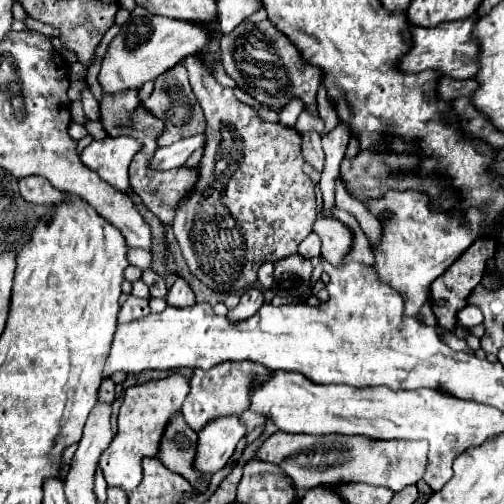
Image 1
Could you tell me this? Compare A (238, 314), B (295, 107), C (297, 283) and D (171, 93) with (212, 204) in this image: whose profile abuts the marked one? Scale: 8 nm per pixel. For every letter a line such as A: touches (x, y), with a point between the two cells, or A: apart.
A: touches (248, 288)
B: touches (286, 126)
C: touches (285, 257)
D: touches (195, 96)

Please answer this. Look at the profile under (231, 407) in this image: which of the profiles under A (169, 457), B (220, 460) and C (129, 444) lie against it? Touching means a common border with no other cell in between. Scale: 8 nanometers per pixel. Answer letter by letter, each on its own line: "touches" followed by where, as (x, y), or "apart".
A: touches (187, 423)
B: touches (219, 416)
C: touches (187, 395)

